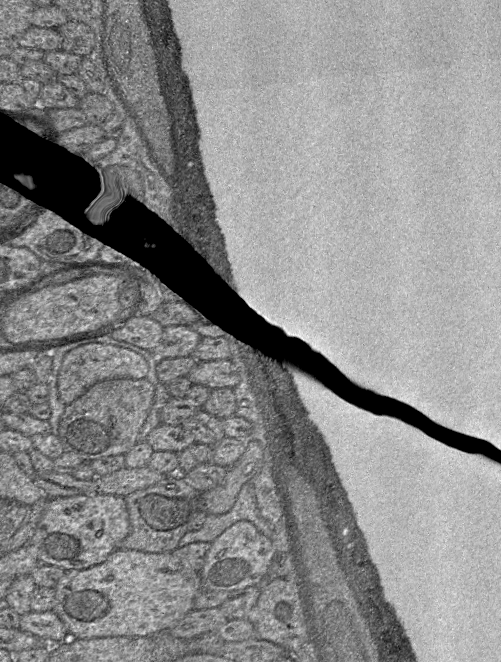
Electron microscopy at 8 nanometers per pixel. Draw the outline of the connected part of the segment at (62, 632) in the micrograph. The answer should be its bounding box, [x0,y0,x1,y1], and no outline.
[19,611,69,645]

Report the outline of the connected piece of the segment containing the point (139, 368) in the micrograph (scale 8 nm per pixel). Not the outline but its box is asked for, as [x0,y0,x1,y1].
[58,344,147,406]

